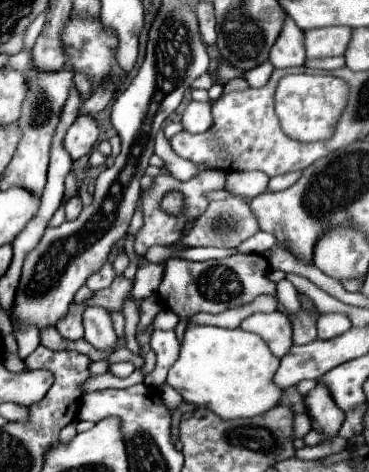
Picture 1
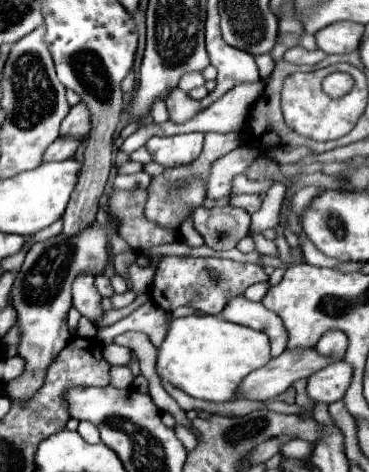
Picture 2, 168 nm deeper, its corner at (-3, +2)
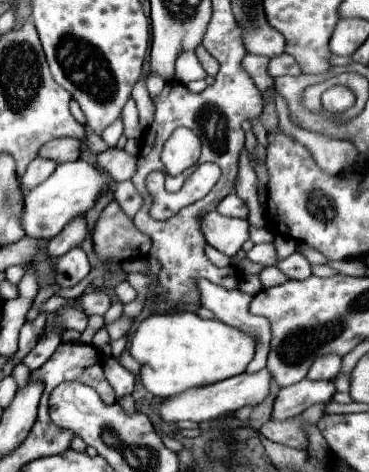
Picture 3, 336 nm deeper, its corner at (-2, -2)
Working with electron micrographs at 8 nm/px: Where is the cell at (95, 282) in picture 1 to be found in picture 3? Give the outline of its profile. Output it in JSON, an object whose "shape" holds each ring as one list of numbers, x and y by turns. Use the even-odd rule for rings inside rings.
{"shape":[[92,289,92,291,86,291,82,297,80,297,80,303,82,303,82,309,88,317,92,315,104,315,108,309,110,309,110,299,104,291,100,289]]}

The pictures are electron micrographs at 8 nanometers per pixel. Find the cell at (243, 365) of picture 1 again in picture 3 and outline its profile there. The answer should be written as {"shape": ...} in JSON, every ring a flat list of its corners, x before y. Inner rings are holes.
{"shape":[[154,313,142,319,132,335,132,345,130,345,130,355,140,363,140,383,144,389,148,389,156,397,168,397,160,395,156,391,184,391,190,389,192,385,206,385,206,383,216,383,224,377,232,377,236,373,244,373,248,361,252,361,254,345,252,337,244,337,238,329,232,329,224,325,222,321,216,319,202,319,196,313]]}

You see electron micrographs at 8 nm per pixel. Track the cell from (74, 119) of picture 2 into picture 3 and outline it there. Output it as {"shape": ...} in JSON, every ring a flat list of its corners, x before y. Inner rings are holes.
{"shape":[[64,137,64,139,52,139,46,145,42,145,36,157,52,159,56,163,66,163,66,161,76,161,80,157,80,151,82,151,82,139]]}

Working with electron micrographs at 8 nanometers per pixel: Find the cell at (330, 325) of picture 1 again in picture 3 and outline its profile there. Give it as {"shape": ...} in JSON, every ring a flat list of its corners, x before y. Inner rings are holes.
{"shape":[[324,355,324,357,314,361,314,365,310,367,306,377,312,379,312,381,320,381,320,379,330,381,330,379,334,379,338,375,340,365,342,365,342,357,340,355]]}

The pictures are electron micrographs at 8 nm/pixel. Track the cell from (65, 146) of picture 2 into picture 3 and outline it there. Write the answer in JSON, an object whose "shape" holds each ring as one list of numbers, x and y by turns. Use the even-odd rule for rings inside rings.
{"shape":[[34,159,34,161,28,165,26,173,20,177,20,187,22,187,24,191,34,189,36,185,40,185,40,181,46,181,46,179,54,173,54,169,56,169,56,163,54,163,54,161]]}

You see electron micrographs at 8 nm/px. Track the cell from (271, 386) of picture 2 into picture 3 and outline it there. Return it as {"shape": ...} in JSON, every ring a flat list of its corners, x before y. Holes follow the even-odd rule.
{"shape":[[262,369,260,373,248,375,248,373,240,373,236,377,218,381,214,385,202,385,202,387,190,387,174,397,162,399,156,407,158,415,162,421,166,423,178,423,178,421,194,421,194,423,202,423,202,421,212,421,222,413,228,411,238,411,244,405,258,405,264,401,264,397,268,395,268,385,270,385,272,375,268,373,268,369]]}

